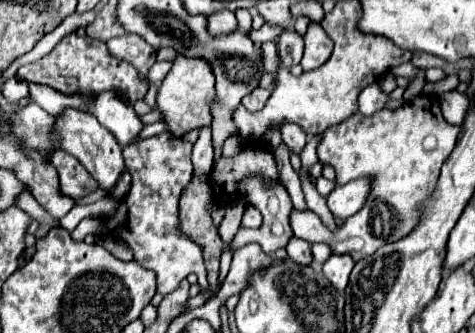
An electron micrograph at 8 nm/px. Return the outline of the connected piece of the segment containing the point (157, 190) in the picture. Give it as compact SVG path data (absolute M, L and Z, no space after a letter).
M153 136L144 141L134 141L132 145L124 147L124 161L132 175L132 189L124 197L124 201L118 205L116 211L122 211L118 215L118 229L116 229L116 213L108 219L96 219L88 217L84 219L72 233L72 241L82 241L88 233L112 233L122 237L130 249L134 251L134 259L146 267L152 269L158 275L158 293L168 295L178 289L180 281L196 273L201 291L208 290L210 285L207 280L207 271L204 269L204 259L198 245L192 245L188 237L180 237L180 229L176 229L178 221L178 199L188 185L192 177L192 145L188 141L176 139L176 141L162 141L161 136Z

